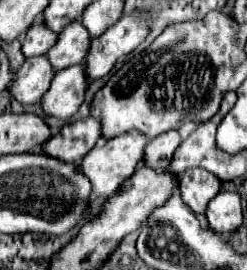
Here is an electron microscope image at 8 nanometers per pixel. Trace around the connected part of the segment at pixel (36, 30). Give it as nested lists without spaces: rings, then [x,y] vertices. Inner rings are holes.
[[[35,22],[23,40],[23,54],[25,56],[39,56],[39,54],[47,54],[49,48],[57,42],[59,34],[53,34],[53,30],[49,30],[49,26],[45,26],[45,22]]]

